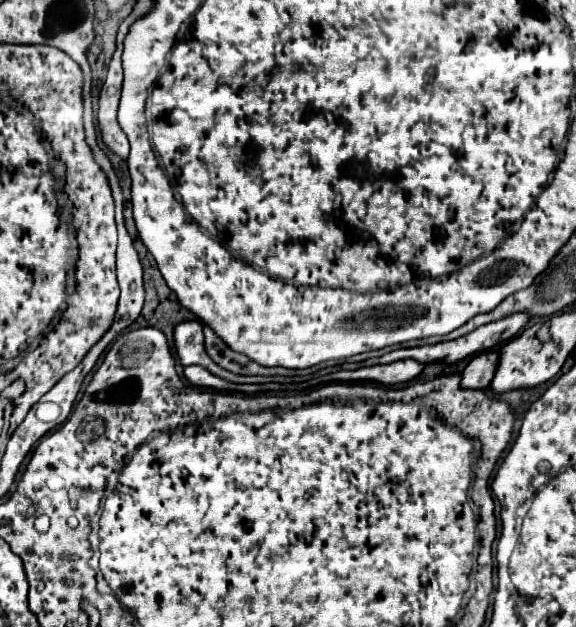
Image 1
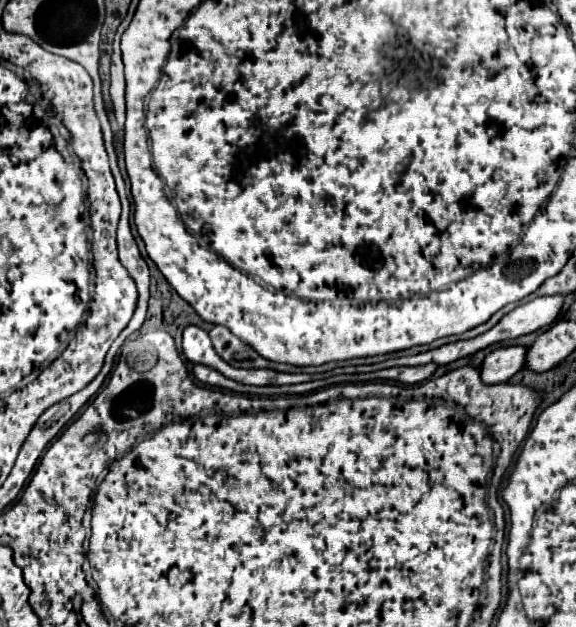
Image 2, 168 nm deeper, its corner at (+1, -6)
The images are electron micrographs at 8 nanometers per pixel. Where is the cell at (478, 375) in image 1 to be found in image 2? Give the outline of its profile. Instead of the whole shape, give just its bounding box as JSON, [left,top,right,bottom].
[481,347,525,385]

